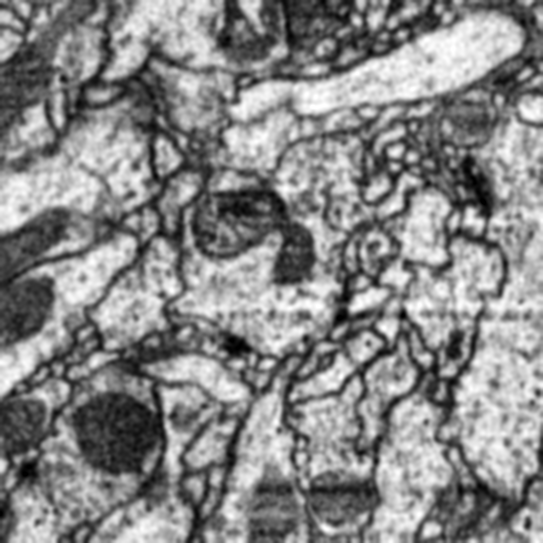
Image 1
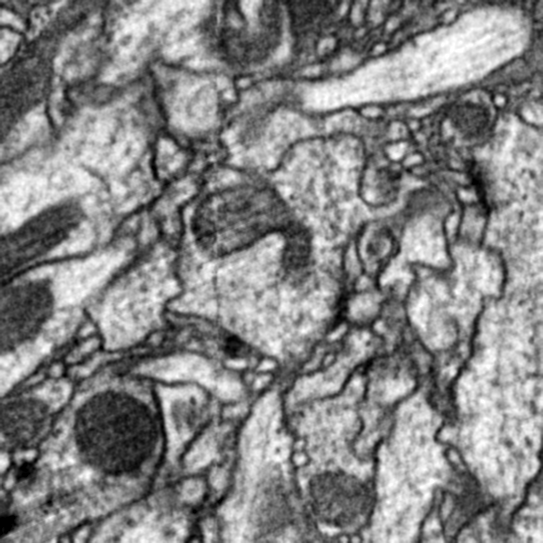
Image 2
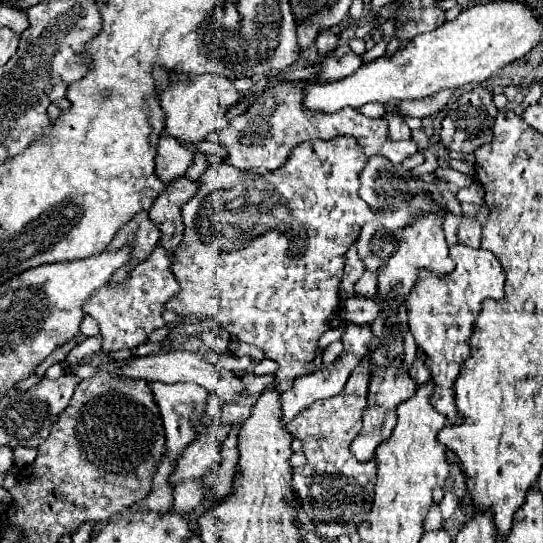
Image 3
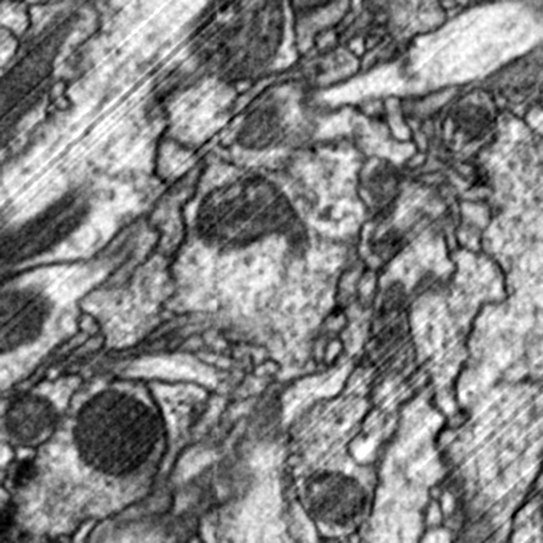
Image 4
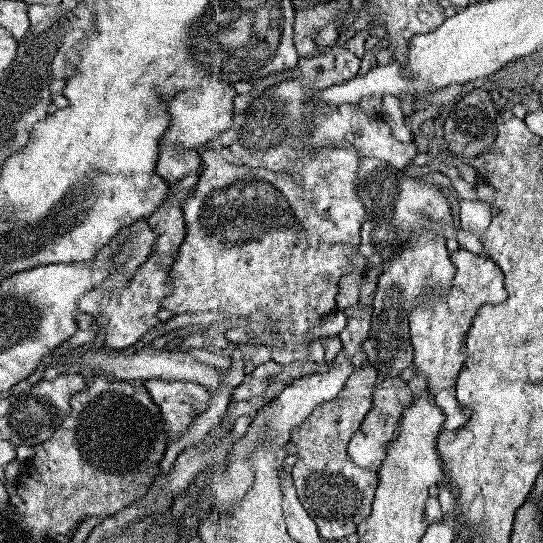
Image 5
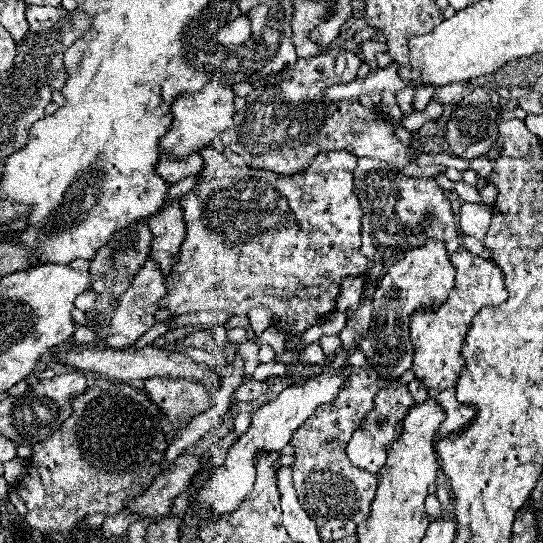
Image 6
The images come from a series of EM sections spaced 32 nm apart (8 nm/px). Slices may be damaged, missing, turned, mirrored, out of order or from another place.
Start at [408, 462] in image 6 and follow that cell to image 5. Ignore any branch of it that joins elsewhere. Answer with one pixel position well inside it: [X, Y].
[388, 540]

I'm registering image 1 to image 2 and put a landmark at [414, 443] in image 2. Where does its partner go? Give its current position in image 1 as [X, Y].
[414, 443]

